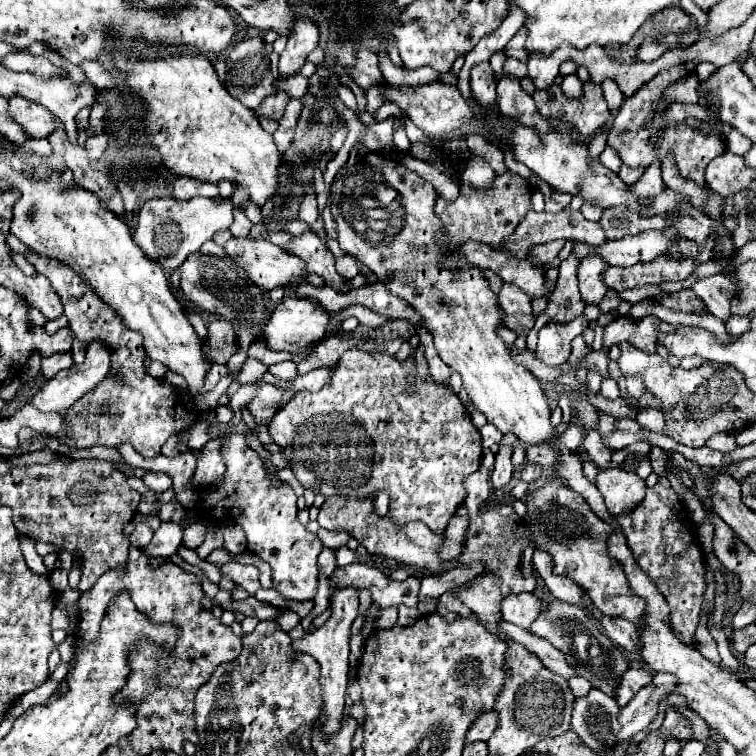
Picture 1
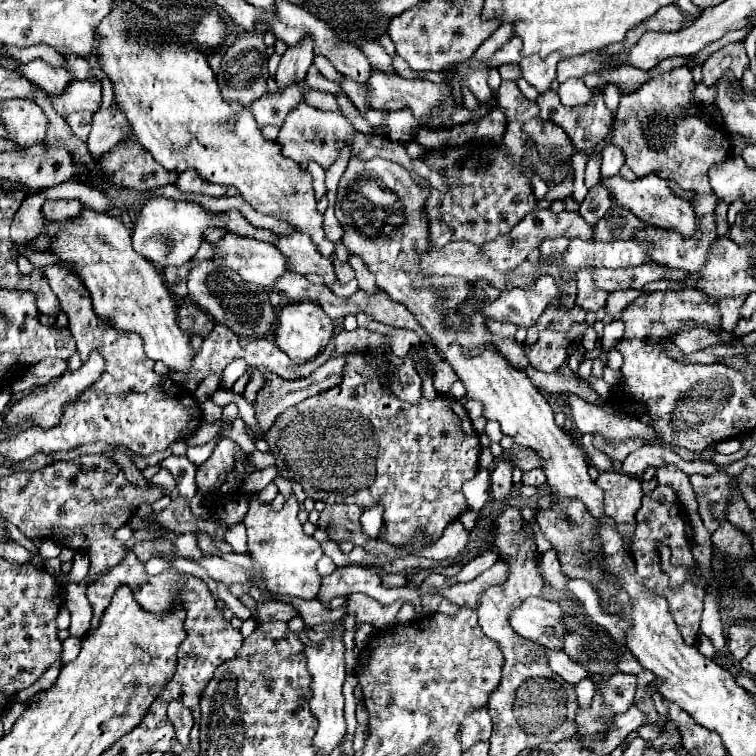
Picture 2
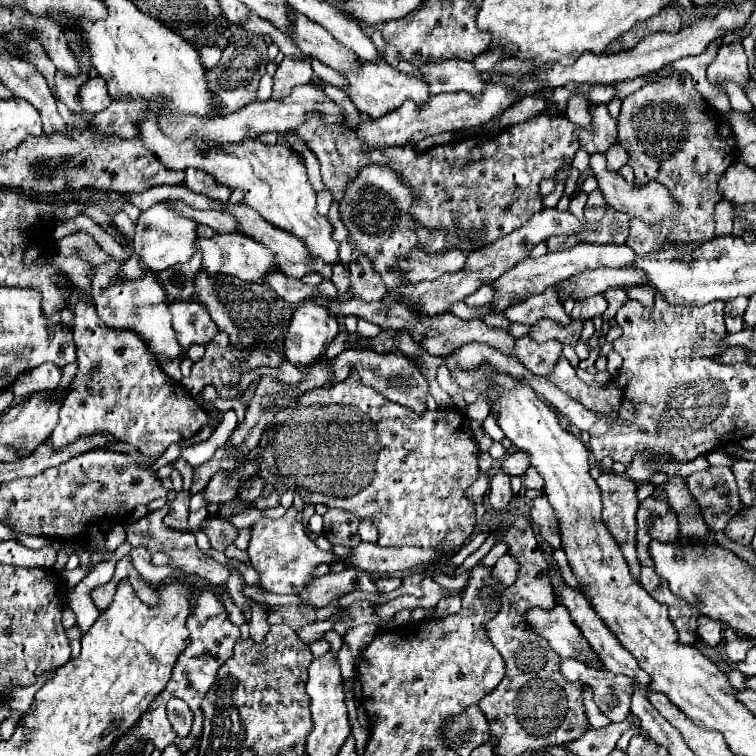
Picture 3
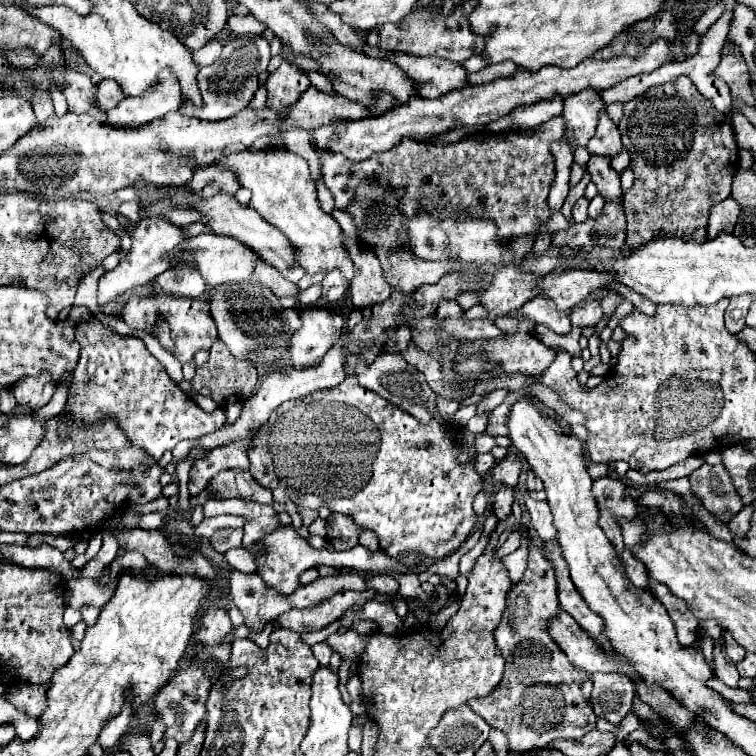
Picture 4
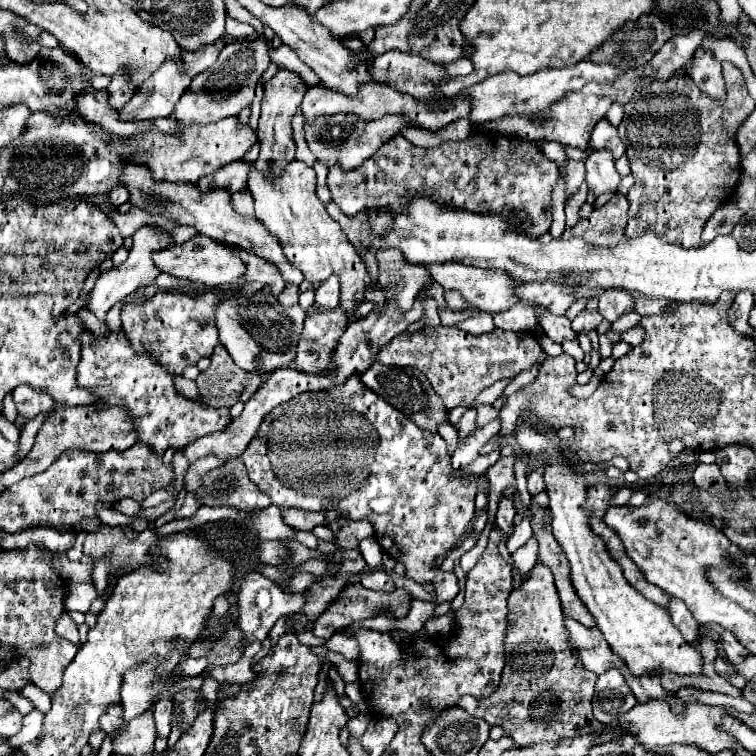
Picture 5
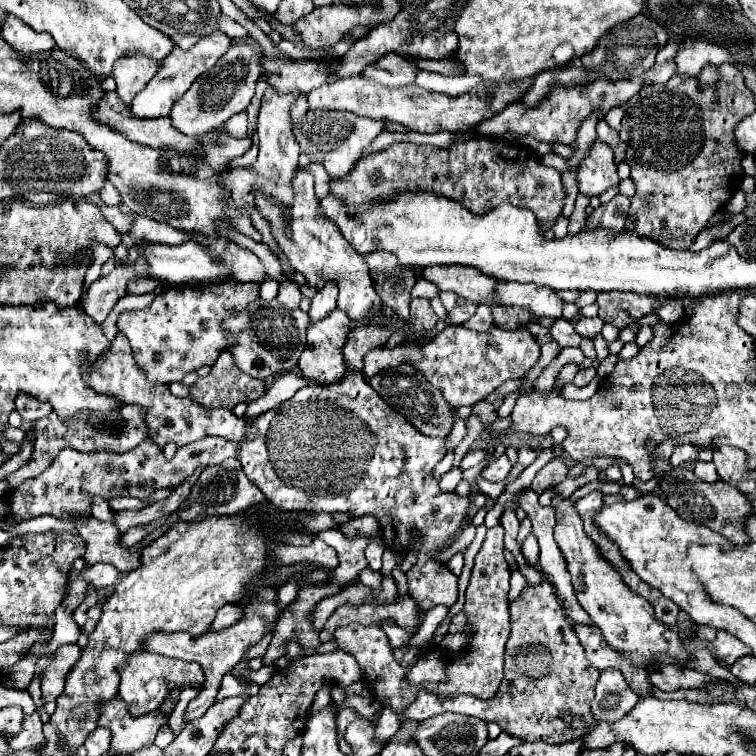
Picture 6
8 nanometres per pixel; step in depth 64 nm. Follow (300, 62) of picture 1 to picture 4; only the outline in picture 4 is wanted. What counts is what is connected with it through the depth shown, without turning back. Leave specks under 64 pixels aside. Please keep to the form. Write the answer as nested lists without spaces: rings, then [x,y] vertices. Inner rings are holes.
[[[284,60],[278,66],[278,70],[270,74],[266,80],[266,92],[268,92],[266,106],[284,116],[286,110],[300,100],[300,96],[308,90],[308,86],[310,86],[308,76]]]

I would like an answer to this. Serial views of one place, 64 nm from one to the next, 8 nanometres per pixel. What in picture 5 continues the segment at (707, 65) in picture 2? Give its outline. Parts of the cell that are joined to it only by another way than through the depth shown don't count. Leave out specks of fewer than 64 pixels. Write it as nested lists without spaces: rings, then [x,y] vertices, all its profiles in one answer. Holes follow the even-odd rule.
[[[722,62],[721,66],[728,94],[728,100],[724,102],[718,102],[700,92],[690,76],[678,74],[664,84],[652,82],[644,90],[636,92],[636,96],[624,106],[624,118],[618,132],[620,140],[626,144],[626,156],[630,160],[632,176],[636,178],[634,186],[628,192],[630,226],[626,230],[630,230],[632,234],[638,236],[638,232],[654,232],[670,244],[696,248],[700,244],[700,234],[706,220],[734,194],[734,188],[738,186],[742,176],[740,152],[734,136],[736,128],[746,120],[746,116],[754,112],[754,100],[746,90],[742,72],[730,62]]]

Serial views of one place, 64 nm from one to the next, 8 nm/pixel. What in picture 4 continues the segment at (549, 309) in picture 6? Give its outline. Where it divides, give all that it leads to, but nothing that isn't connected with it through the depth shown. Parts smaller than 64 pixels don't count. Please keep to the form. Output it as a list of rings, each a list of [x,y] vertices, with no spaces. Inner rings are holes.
[[[562,270],[550,276],[544,276],[538,282],[538,290],[544,298],[550,298],[558,310],[568,310],[580,304],[588,294],[614,282],[606,274],[598,272],[580,272],[580,270]]]

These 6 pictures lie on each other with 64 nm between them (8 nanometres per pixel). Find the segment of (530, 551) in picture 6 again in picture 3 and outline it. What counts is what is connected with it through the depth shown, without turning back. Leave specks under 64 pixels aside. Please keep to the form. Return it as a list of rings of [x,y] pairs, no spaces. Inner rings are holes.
[[[510,554],[502,556],[492,569],[492,577],[498,580],[498,586],[495,586],[494,590],[503,590],[512,586],[516,582],[518,570],[520,570],[520,564],[514,556]]]

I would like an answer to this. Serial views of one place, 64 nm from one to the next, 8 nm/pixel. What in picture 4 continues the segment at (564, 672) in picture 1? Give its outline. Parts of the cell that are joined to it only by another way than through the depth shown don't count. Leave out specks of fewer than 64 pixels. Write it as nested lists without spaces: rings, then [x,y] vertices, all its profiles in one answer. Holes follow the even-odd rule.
[[[594,674],[592,706],[598,718],[620,722],[634,702],[634,688],[628,676],[622,674]]]

